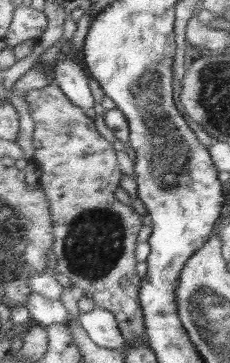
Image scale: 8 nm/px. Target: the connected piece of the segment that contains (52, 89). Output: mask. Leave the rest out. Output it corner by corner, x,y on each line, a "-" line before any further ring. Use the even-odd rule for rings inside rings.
51,83
42,88
30,89
27,92
27,95
24,97
28,103
28,108
31,114
31,117
34,121
34,132
32,137
32,146
34,147
34,154
31,159
31,162
35,163
38,168
41,170
41,176
39,177
38,183
44,189
46,193
46,198
49,202
50,209
50,220
53,225
53,255
57,260
57,267
55,271
62,276
69,278
69,281
73,286
79,287
83,290
83,294
88,298
91,298
95,302
96,306
106,311
111,312
115,315
115,320
117,320
119,331
121,335
127,340
143,340
146,344
147,334
146,328
144,327
144,316
142,313
141,305
139,304
139,289
140,284
143,279
141,279
136,273
136,261
135,261
135,249
137,246
138,233
142,227
142,216
137,214
131,205
125,205
125,203
119,202
114,196
114,191
117,186
120,185
120,178
122,177
121,169
119,162
117,162
117,155
115,154
115,149
112,146
112,143
105,140
97,128
95,128
95,122
93,114
88,114
83,111
80,107
77,107
77,104
74,104
64,93
61,91
61,88
55,84

